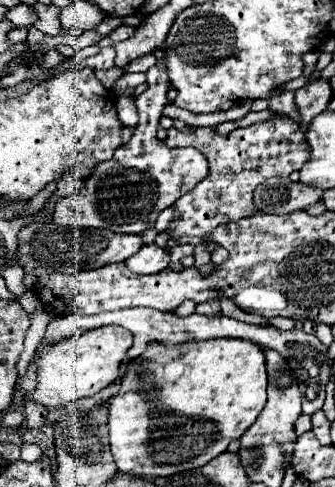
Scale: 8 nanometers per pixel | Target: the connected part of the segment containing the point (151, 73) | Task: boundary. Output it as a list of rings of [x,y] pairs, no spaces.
[[[155,64],[147,70],[147,86],[149,88],[135,100],[139,124],[135,126],[131,140],[119,146],[113,156],[127,170],[103,170],[103,164],[97,166],[91,174],[91,182],[87,178],[85,188],[57,202],[53,214],[55,224],[71,228],[107,228],[121,234],[141,234],[155,224],[157,214],[163,208],[175,204],[179,196],[193,190],[195,184],[209,174],[207,160],[197,148],[169,148],[155,136],[169,90],[165,64]]]

